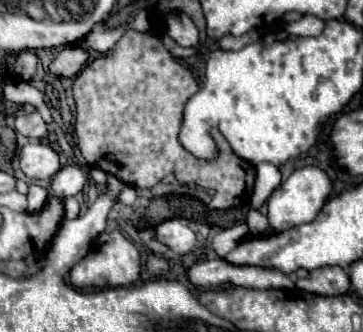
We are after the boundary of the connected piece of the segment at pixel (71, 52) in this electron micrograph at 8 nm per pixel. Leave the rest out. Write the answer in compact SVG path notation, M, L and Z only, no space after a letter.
M67 46L53 58L49 70L63 78L75 78L81 72L83 62L87 62L87 52L81 46Z

